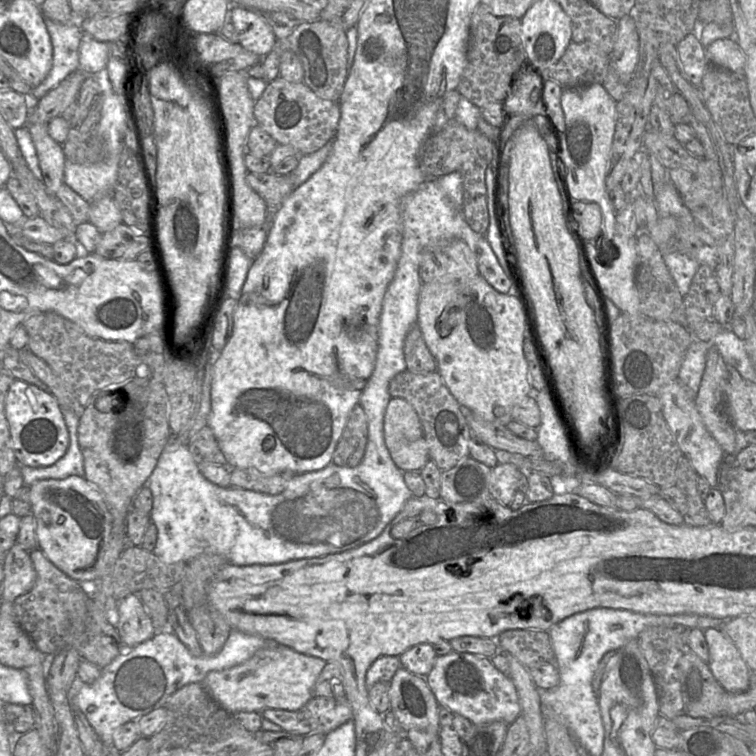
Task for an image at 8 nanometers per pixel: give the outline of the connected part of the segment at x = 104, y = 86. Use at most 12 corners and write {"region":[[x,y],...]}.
{"region":[[84,35],[79,69],[93,76],[102,92],[112,87],[106,72],[108,43]]}

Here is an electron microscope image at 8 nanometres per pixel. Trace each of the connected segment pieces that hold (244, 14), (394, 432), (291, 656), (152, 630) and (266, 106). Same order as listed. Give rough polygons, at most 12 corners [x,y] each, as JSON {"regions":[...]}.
{"regions":[[[231,5],[242,47],[261,57],[276,36],[261,13]],[[392,397],[384,440],[402,472],[430,459],[421,422],[406,400]],[[278,644],[202,684],[231,714],[298,710],[326,661]],[[137,594],[118,600],[116,629],[135,647],[158,632]],[[280,77],[254,103],[278,144],[311,154],[336,135],[338,101]]]}

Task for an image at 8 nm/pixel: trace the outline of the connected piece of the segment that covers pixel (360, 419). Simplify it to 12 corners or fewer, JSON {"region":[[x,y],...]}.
{"region":[[363,407],[351,411],[332,464],[353,468],[368,441]]}

